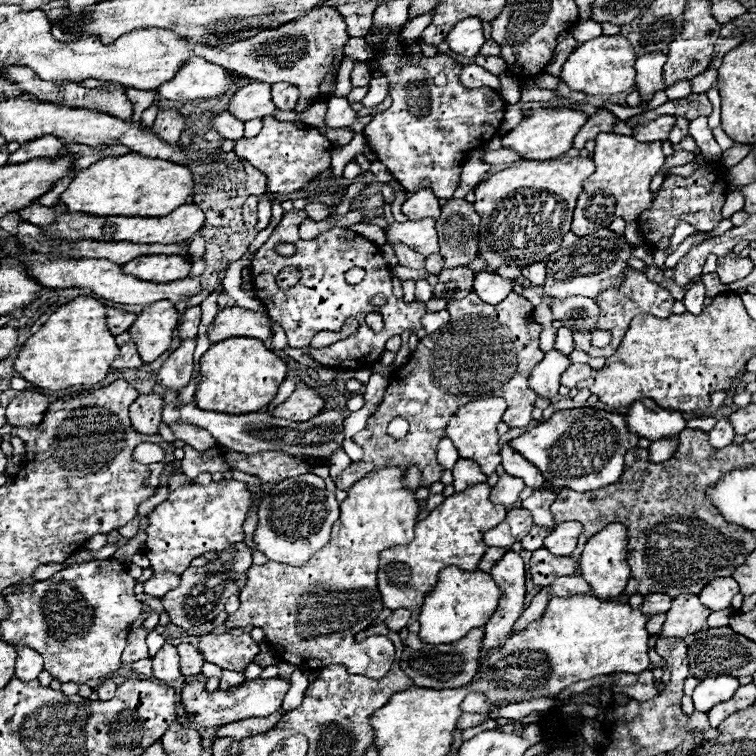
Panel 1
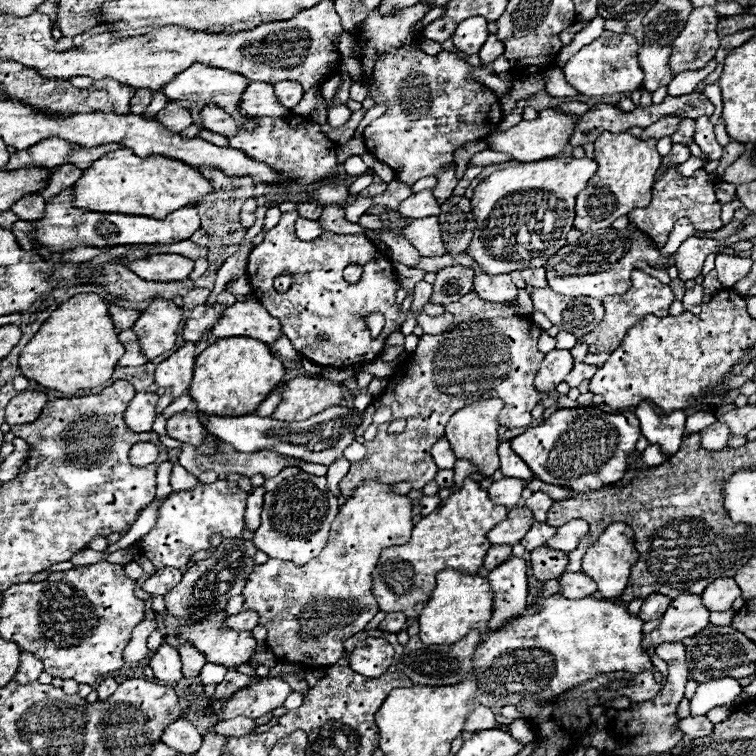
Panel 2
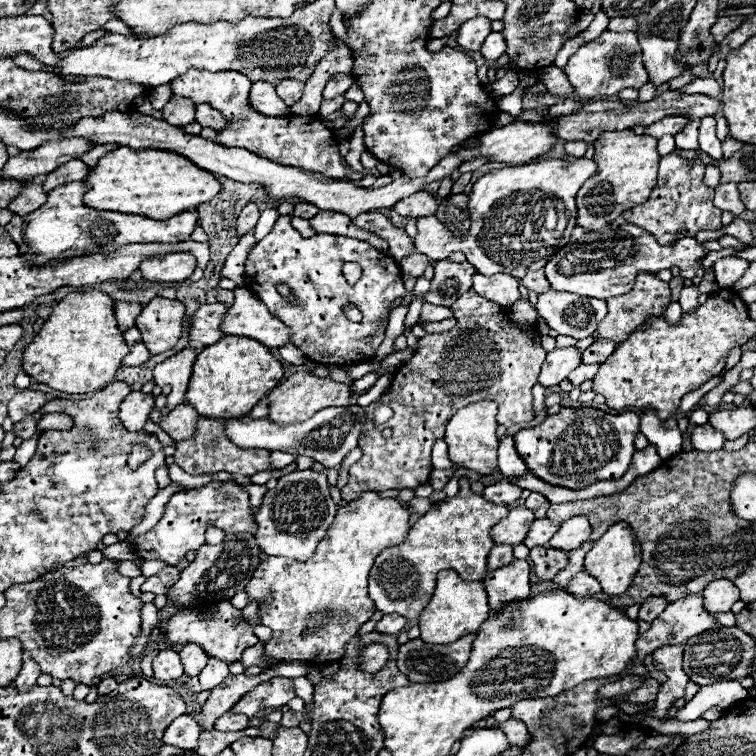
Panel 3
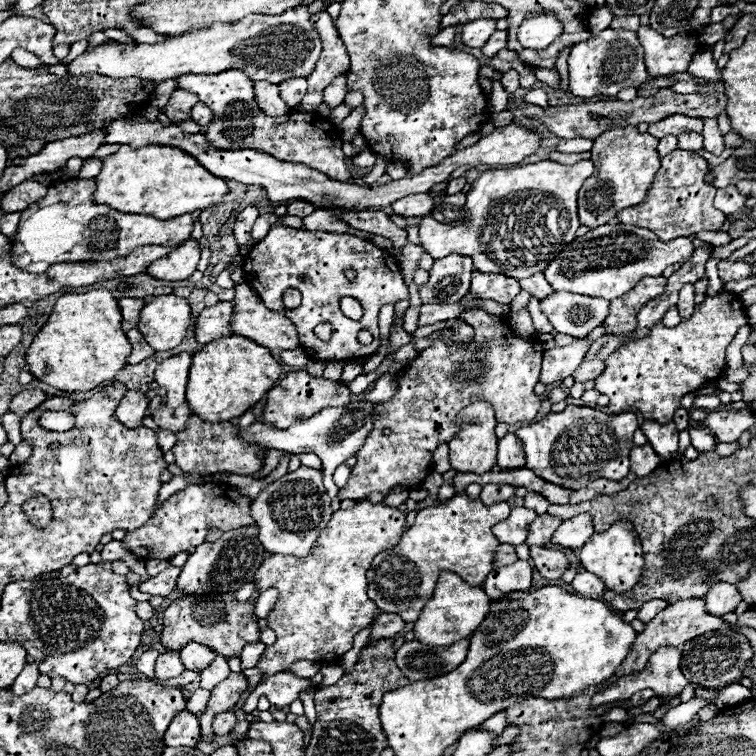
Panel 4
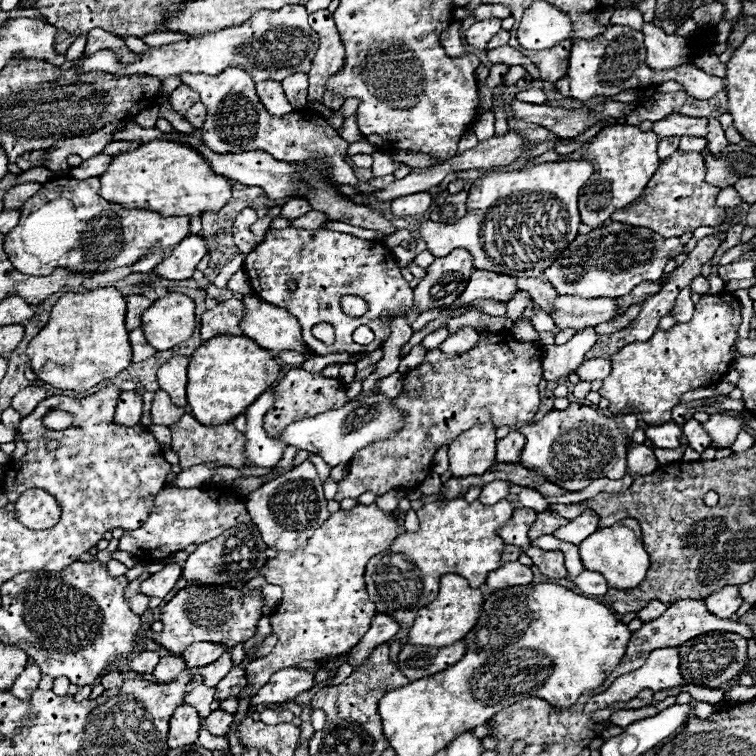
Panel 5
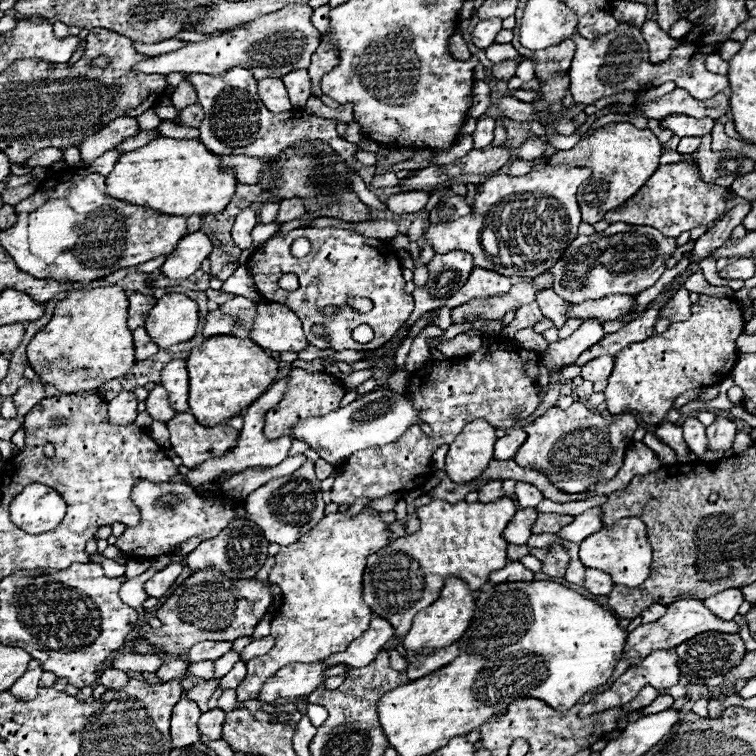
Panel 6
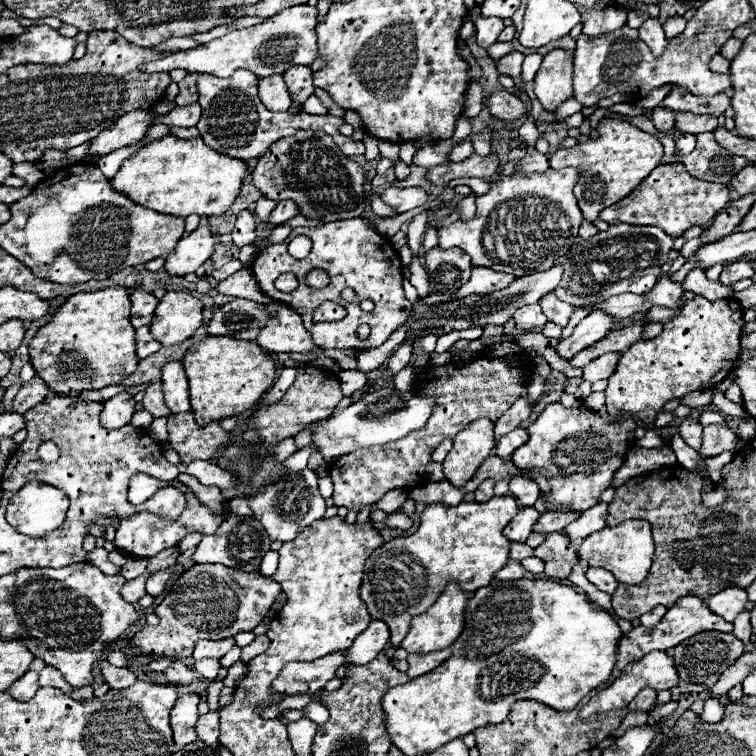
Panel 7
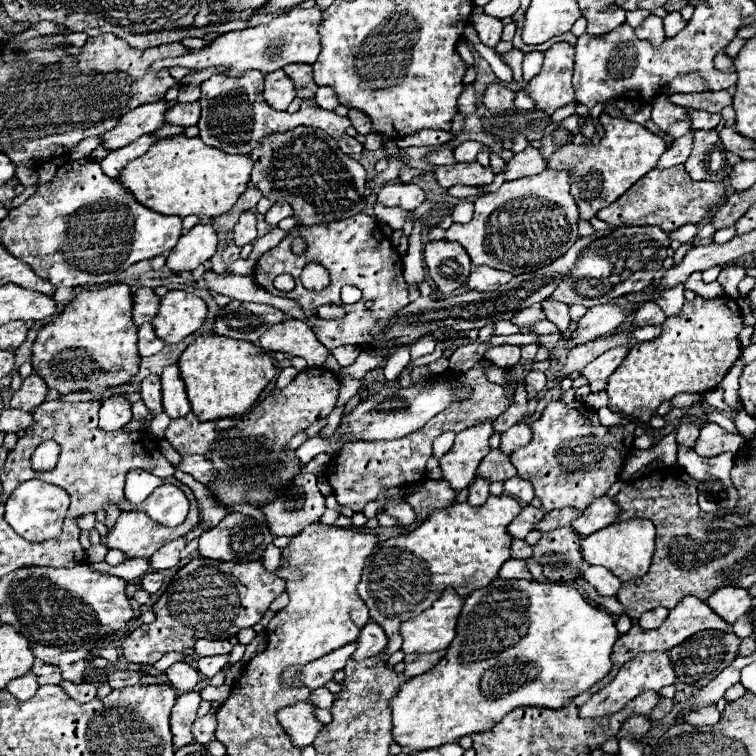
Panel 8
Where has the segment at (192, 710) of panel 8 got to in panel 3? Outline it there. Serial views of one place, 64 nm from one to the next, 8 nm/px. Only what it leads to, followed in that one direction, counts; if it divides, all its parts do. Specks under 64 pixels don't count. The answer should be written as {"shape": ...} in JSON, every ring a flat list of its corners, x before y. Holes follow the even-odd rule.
{"shape":[[190,714,178,716,164,732,164,744,176,746,176,748,198,748,198,736,200,736,200,726]]}

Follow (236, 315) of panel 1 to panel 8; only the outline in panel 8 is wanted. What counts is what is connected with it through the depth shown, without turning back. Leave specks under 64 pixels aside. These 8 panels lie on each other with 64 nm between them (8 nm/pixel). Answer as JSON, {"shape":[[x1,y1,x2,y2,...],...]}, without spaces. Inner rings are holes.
{"shape":[[290,318,284,324,276,324,260,338,260,346,270,352,288,352,292,356,302,356,308,360,308,367,322,367,328,350,318,342,316,334,302,320]]}

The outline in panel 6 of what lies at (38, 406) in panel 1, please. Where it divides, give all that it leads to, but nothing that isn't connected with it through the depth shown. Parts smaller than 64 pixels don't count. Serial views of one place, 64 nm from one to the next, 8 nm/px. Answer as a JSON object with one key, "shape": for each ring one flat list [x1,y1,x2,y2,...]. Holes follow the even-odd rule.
{"shape":[[34,380,34,382,26,384,26,386,22,386,14,394,14,406,16,406,18,416,28,414,42,398,46,398,46,394,44,394,44,384,40,380]]}

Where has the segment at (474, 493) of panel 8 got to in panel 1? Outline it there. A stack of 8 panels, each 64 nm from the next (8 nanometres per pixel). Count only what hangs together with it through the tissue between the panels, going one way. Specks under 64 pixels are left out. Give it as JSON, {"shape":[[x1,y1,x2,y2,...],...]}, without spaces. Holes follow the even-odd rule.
{"shape":[[500,476,498,484,492,486,490,490,490,500,492,504,504,504,504,506,510,506,518,500,518,494,522,492,524,488,524,482,522,480,516,480,514,476]]}

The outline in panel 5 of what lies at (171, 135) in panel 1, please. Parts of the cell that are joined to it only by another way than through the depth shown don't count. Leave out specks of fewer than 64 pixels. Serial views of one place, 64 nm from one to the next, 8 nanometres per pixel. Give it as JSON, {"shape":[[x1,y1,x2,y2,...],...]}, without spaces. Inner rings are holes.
{"shape":[[186,84,178,86,178,88,172,92,172,96,170,96,172,108,174,108,176,112,182,112,182,114,184,114,192,104,196,104,196,102,198,102,196,92,194,92,192,88,188,88]]}

